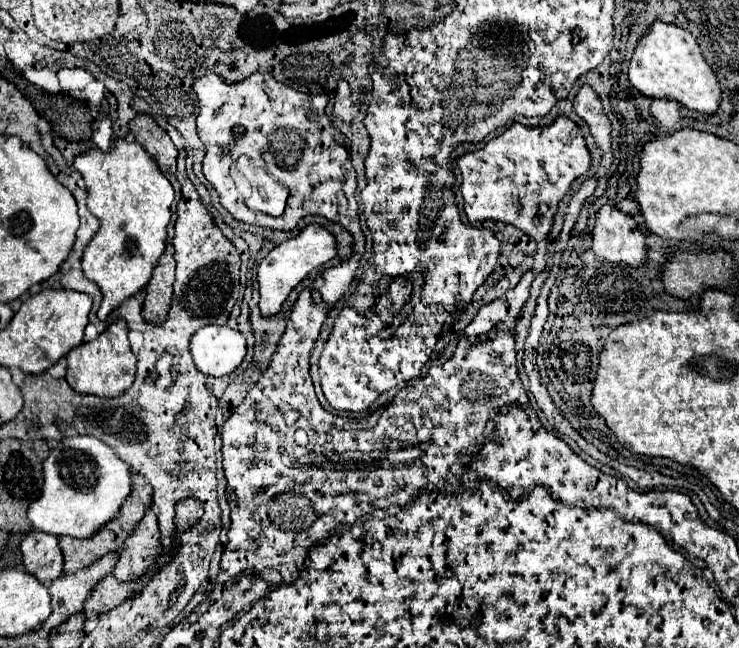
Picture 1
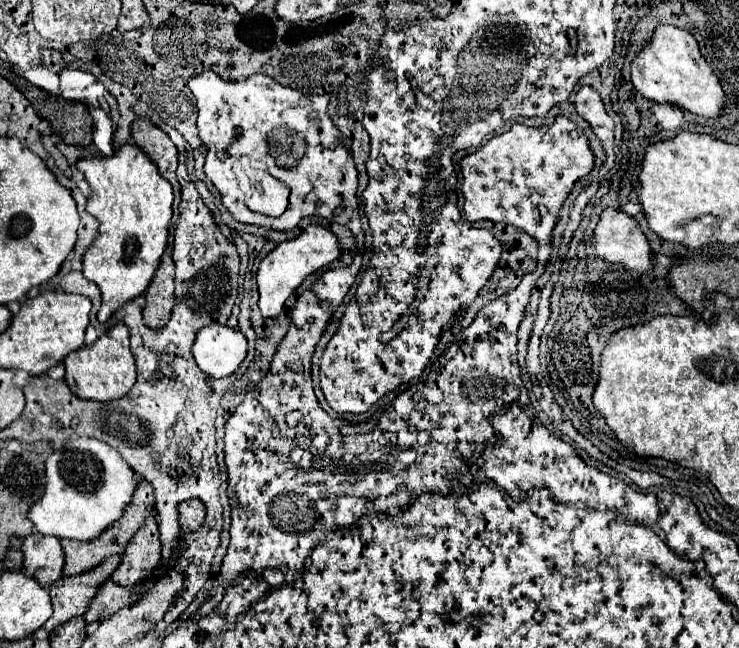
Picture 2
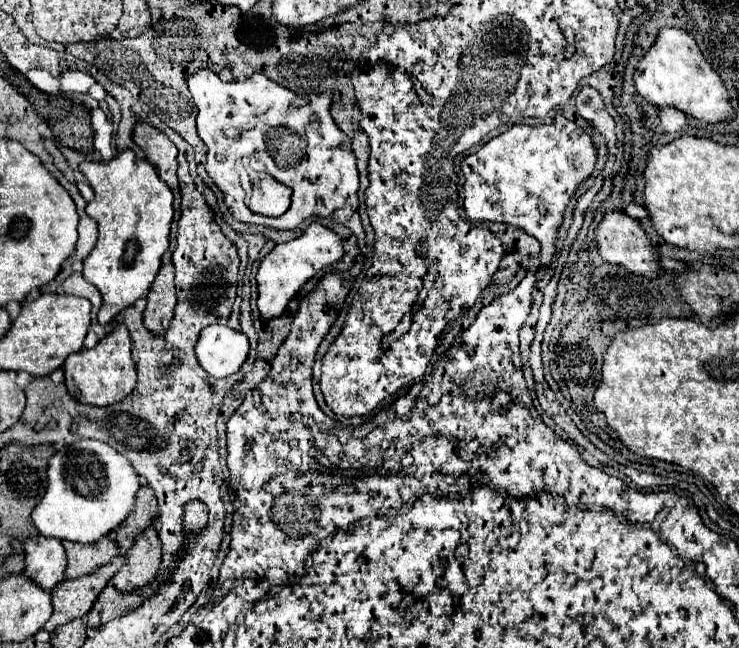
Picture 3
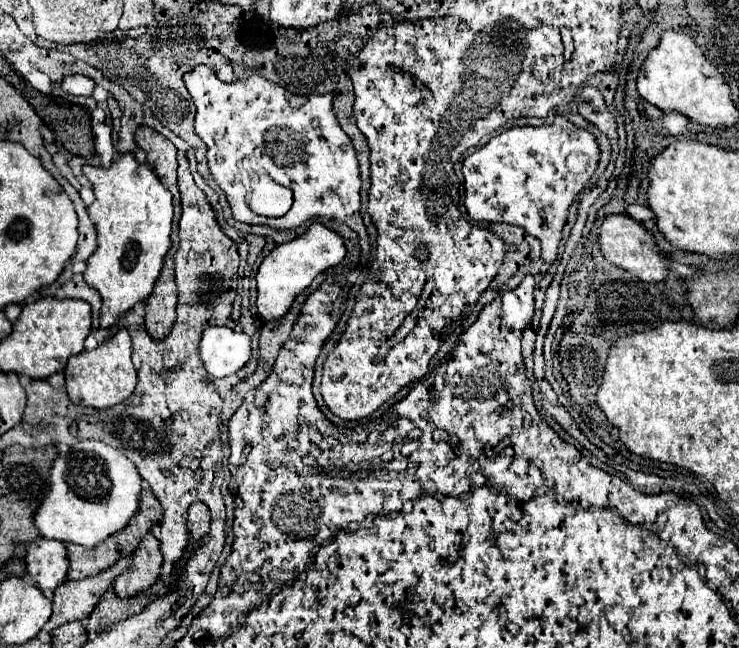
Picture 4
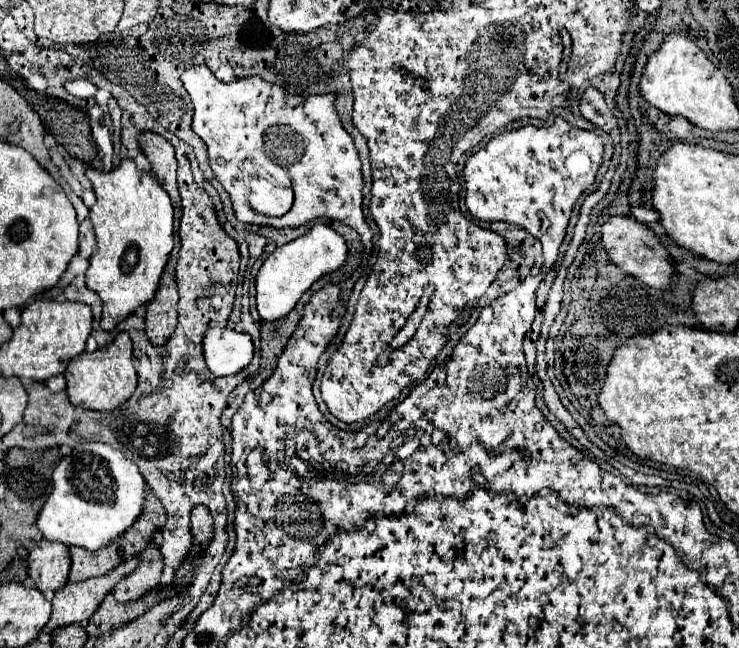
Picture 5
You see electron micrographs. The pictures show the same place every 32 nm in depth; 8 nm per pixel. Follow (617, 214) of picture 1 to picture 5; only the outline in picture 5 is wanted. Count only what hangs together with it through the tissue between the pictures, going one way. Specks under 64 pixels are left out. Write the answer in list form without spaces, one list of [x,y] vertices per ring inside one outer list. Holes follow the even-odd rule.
[[[610,216],[608,222],[602,226],[602,238],[600,240],[602,240],[602,246],[604,246],[610,262],[614,262],[618,268],[636,276],[638,280],[642,280],[648,286],[668,288],[670,276],[674,272],[672,258],[648,226],[636,222],[630,216]]]

